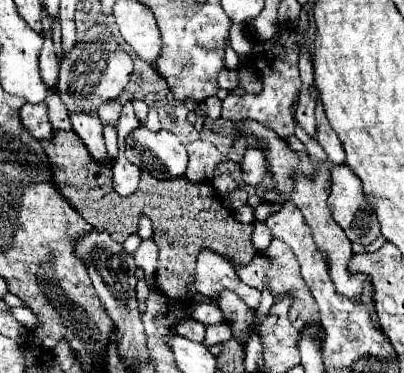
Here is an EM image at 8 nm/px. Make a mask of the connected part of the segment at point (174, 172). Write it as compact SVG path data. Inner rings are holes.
M141 126L133 130L127 138L125 156L129 162L137 164L141 170L155 178L175 178L183 176L187 168L187 152L179 138L169 130L151 132Z

